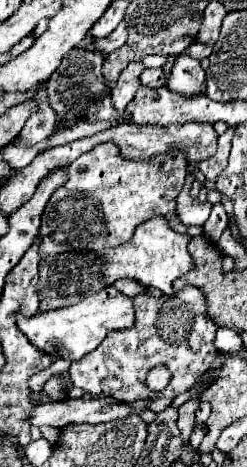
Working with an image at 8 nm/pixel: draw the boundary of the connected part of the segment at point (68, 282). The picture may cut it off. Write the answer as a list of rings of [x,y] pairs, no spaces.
[[[155,216],[135,228],[133,238],[115,248],[103,248],[99,252],[81,250],[59,254],[51,264],[39,264],[39,310],[55,310],[81,302],[87,296],[97,294],[103,286],[113,284],[119,278],[139,280],[143,286],[159,288],[163,294],[173,294],[173,280],[193,270],[191,254],[187,250],[191,242],[189,234],[179,234],[169,226],[165,216]]]

